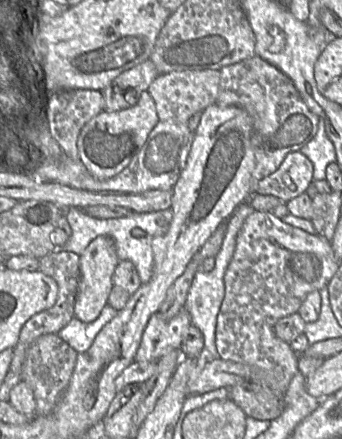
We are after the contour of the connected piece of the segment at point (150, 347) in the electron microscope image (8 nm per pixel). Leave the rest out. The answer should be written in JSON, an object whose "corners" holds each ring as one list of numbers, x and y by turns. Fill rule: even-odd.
{"corners":[[183,308,173,318,164,319,158,311,151,315,134,361,156,362,171,350,179,350,186,331,191,326,189,313]]}

